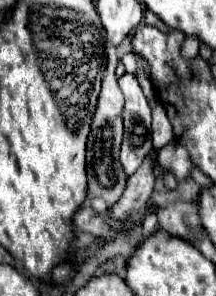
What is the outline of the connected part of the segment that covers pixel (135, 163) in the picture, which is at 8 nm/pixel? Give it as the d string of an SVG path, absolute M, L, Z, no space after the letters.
M124 73L118 79L120 89L124 91L124 147L122 147L122 167L132 175L142 161L152 151L152 117L146 97L138 85L138 79L130 73Z

